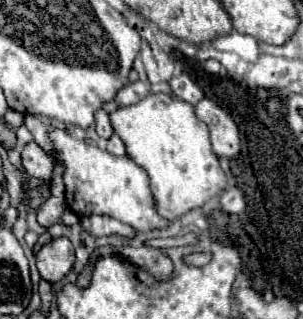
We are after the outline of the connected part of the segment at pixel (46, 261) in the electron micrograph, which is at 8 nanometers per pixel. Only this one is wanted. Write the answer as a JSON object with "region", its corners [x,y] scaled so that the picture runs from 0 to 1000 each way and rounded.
{"region":[[[182,743],[135,774],[122,793],[122,843],[142,875],[182,887],[195,881],[248,818],[241,768],[221,743]]]}

